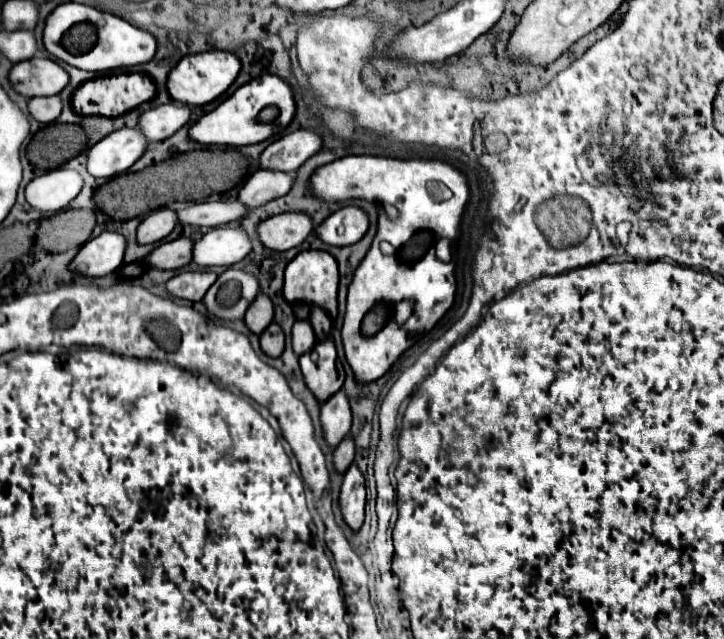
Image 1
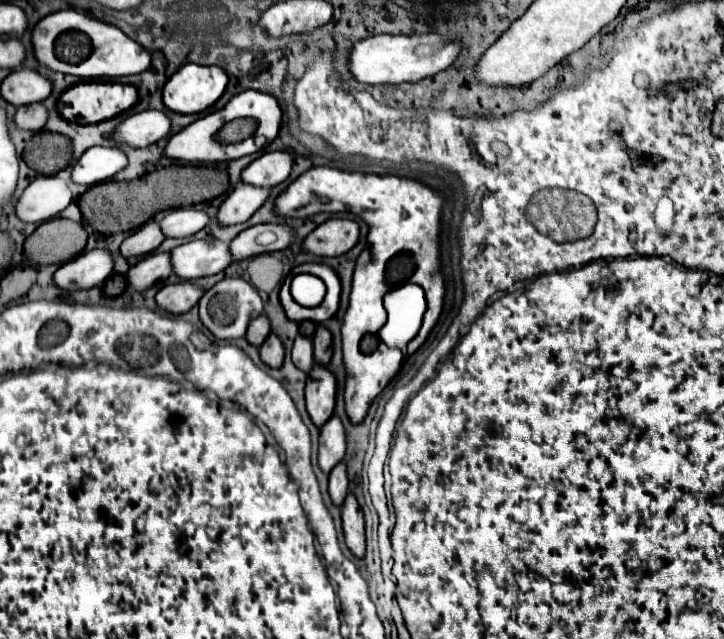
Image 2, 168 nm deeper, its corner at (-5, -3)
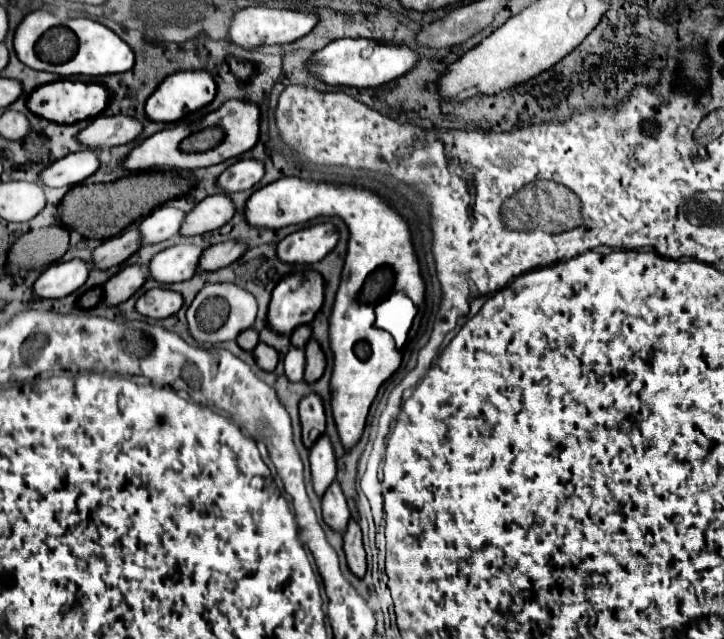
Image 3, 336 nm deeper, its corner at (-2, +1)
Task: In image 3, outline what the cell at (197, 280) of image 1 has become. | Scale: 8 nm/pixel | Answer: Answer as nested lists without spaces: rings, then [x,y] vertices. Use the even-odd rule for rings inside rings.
[[[151,288],[135,302],[135,310],[139,314],[155,320],[173,316],[175,312],[179,312],[181,306],[183,306],[183,296],[167,288]]]

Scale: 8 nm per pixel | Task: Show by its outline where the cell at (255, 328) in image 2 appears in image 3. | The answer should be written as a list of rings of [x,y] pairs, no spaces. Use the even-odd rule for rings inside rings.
[[[253,328],[241,332],[241,336],[237,336],[237,344],[239,344],[245,352],[251,352],[251,350],[259,344],[259,340],[257,340],[257,332],[253,332]]]

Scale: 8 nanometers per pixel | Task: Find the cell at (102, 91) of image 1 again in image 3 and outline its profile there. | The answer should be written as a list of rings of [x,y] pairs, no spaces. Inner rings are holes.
[[[57,80],[53,84],[43,84],[31,96],[27,98],[27,108],[49,122],[57,124],[75,124],[79,120],[95,118],[105,110],[105,104],[109,100],[109,92],[105,86],[99,84],[83,84],[83,82],[69,82],[69,80]]]

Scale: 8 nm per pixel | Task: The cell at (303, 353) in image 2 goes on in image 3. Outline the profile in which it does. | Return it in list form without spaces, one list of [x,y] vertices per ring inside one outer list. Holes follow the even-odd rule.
[[[291,348],[285,356],[285,376],[293,382],[303,380],[305,370],[305,352],[301,348]]]

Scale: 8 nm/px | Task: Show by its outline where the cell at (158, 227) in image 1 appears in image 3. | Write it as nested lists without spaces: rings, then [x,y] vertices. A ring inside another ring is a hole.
[[[127,230],[121,236],[115,236],[115,238],[109,238],[109,240],[101,242],[93,250],[91,262],[93,262],[95,268],[107,270],[107,268],[123,264],[139,246],[141,246],[139,232],[137,230]]]

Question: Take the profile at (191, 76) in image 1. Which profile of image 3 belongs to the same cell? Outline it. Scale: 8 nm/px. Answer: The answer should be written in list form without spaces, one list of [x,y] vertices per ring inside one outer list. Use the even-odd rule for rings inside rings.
[[[175,72],[147,98],[145,116],[151,122],[177,122],[213,98],[215,82],[209,72]]]

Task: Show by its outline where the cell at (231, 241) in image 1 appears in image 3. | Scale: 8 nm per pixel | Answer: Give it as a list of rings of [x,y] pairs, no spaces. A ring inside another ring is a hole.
[[[179,244],[167,248],[153,256],[149,262],[149,278],[159,284],[175,284],[189,280],[197,274],[197,260],[201,258],[203,248],[193,244]]]

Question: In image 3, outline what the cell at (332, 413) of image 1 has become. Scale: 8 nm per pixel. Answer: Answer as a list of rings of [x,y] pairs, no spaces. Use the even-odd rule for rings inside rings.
[[[321,436],[321,440],[311,448],[309,462],[311,462],[313,490],[321,498],[325,494],[325,490],[331,486],[331,482],[335,480],[335,472],[337,472],[333,446],[331,446],[327,436]]]

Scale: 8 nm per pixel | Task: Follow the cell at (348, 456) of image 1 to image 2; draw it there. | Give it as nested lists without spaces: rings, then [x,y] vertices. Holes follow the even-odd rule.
[[[342,460],[338,466],[334,466],[334,470],[330,472],[330,498],[336,506],[340,506],[344,502],[344,496],[348,494],[348,474],[346,474],[346,462]]]

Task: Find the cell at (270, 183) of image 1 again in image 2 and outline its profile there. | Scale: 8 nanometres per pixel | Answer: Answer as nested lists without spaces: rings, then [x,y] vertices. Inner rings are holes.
[[[240,182],[220,204],[218,222],[226,226],[246,222],[268,200],[268,196],[270,196],[270,188],[260,188]]]

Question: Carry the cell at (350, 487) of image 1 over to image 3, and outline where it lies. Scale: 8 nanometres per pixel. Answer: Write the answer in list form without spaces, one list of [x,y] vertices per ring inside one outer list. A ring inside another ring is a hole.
[[[355,520],[349,522],[347,532],[343,534],[345,540],[345,556],[347,556],[347,566],[349,570],[357,576],[365,576],[365,550],[363,550],[363,540],[361,540],[361,528]]]

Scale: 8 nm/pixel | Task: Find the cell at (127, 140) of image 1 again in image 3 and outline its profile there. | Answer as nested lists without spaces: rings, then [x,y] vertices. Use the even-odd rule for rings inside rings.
[[[83,148],[79,152],[67,154],[61,160],[55,160],[39,174],[39,184],[49,188],[73,186],[89,178],[99,168],[99,160],[93,150]]]

